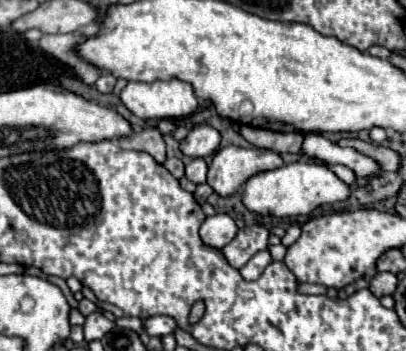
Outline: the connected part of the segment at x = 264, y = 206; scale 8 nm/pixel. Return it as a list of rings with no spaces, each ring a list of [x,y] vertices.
[[[304,159],[286,163],[280,169],[264,171],[250,177],[244,185],[242,201],[248,211],[258,215],[276,215],[276,217],[294,217],[294,215],[310,215],[316,207],[326,203],[344,201],[350,197],[350,187],[326,165],[306,163]]]

